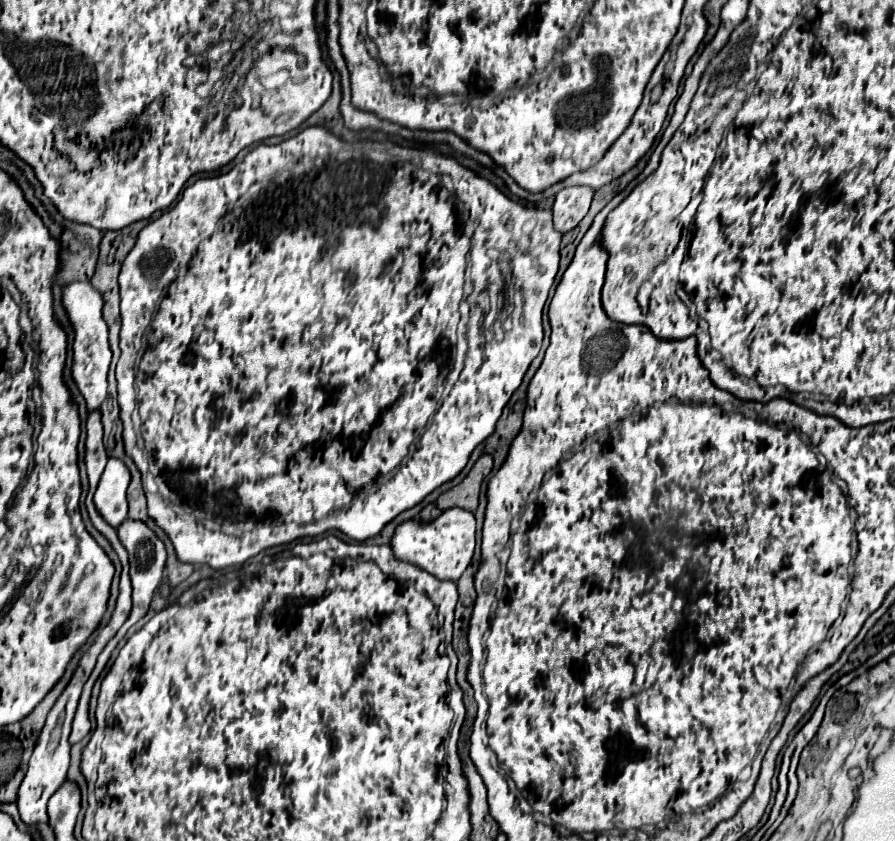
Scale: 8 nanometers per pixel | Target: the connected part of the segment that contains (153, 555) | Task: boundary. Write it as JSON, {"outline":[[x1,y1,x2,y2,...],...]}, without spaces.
{"outline":[[126,518,124,524,118,526,118,536,120,536,120,542,124,544,124,548,128,550,130,554,130,580,132,580,132,612,128,616,128,620,124,622,124,626,120,628,120,632,110,640,110,644,104,648,104,652,100,654,98,662,108,662,112,650,116,648,116,644,122,640,122,636,128,632,130,626,134,626,146,612,148,612,148,606,150,606,150,600,154,596,154,590,160,586,162,578,164,578,164,564,166,564,166,548,164,548,164,542,142,522,142,520,132,520,132,518]]}

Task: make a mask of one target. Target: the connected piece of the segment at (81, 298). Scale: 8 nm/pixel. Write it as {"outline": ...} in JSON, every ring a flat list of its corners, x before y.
{"outline":[[76,282,70,284,64,290,64,306,68,310,70,322,74,324,74,366,72,366,72,376,78,384,78,390,82,392,88,412,98,410,106,398,106,374,110,366,110,346,108,346,108,330,106,322,102,320,102,296,88,284,88,282]]}

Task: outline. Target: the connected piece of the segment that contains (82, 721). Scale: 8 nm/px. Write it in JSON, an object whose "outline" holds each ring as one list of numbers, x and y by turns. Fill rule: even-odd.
{"outline":[[94,678,90,682,86,682,84,686,84,692,82,692,82,698,80,698,80,704,78,704,78,710,76,710,76,716,74,716,74,722,72,722,72,732,70,732,70,742,80,742,88,732,90,732,90,720,88,720,88,702,90,702,90,692,92,692,92,686,94,686]]}

